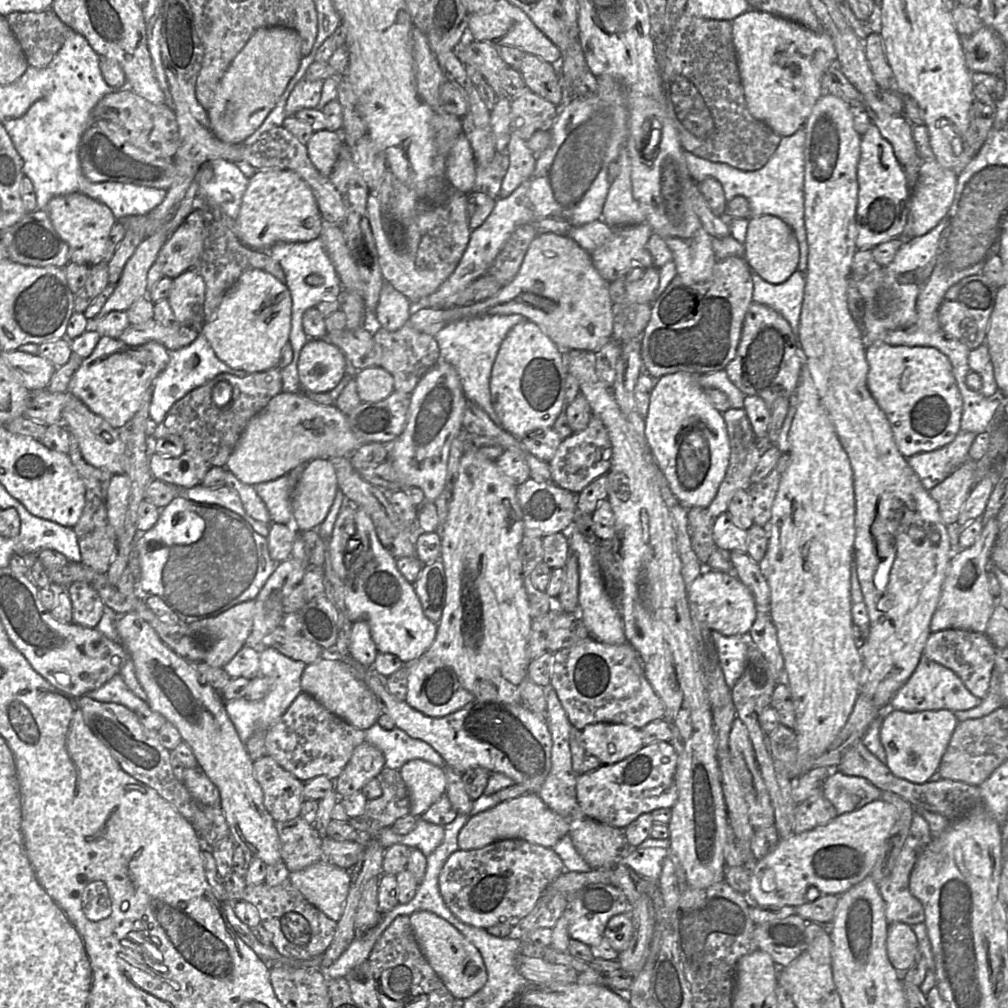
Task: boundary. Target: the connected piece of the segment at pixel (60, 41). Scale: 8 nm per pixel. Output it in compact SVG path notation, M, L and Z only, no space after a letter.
M52 9L42 12L13 12L6 17L29 66L38 69L47 67L59 52L67 37L75 32L60 20Z

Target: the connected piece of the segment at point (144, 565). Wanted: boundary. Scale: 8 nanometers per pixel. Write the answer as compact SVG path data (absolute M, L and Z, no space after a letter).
M180 494L161 510L157 523L150 530L139 534L136 552L140 564L138 592L144 597L159 596L185 625L218 617L236 605L255 600L279 564L270 556L267 538L258 534L242 516L219 505L195 502Z

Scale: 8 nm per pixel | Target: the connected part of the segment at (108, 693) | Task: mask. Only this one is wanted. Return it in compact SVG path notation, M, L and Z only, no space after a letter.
M116 674L103 686L86 695L100 702L122 704L135 712L146 712L150 709L146 701L128 688L120 674Z

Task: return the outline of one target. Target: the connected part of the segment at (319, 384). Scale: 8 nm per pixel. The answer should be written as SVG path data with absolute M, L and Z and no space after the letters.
M310 338L298 360L301 386L315 393L329 393L350 372L343 352L325 338Z

